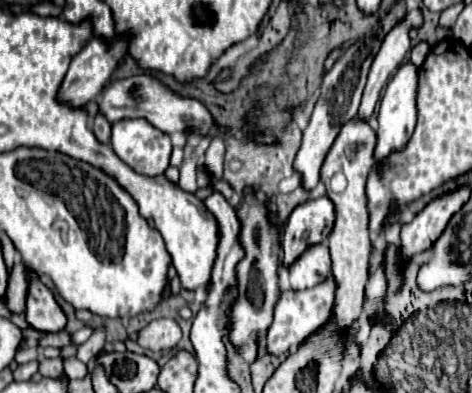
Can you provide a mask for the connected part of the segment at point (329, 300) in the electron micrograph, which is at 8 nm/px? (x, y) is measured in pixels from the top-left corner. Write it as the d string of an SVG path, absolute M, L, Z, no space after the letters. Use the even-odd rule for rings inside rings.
M328 277L326 281L314 285L312 289L284 291L278 305L276 305L276 309L274 309L274 321L272 321L270 329L268 329L268 353L282 355L286 351L294 351L310 335L314 335L320 327L324 327L332 317L334 293L336 293L334 277Z

